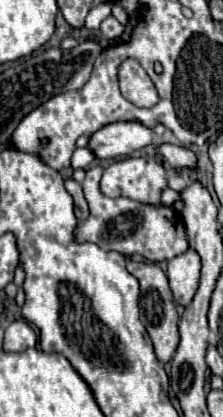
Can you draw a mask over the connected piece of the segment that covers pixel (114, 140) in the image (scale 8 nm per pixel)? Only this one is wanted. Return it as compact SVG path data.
M113 122L91 134L87 148L93 150L95 158L127 156L139 148L151 144L153 130L139 122Z

